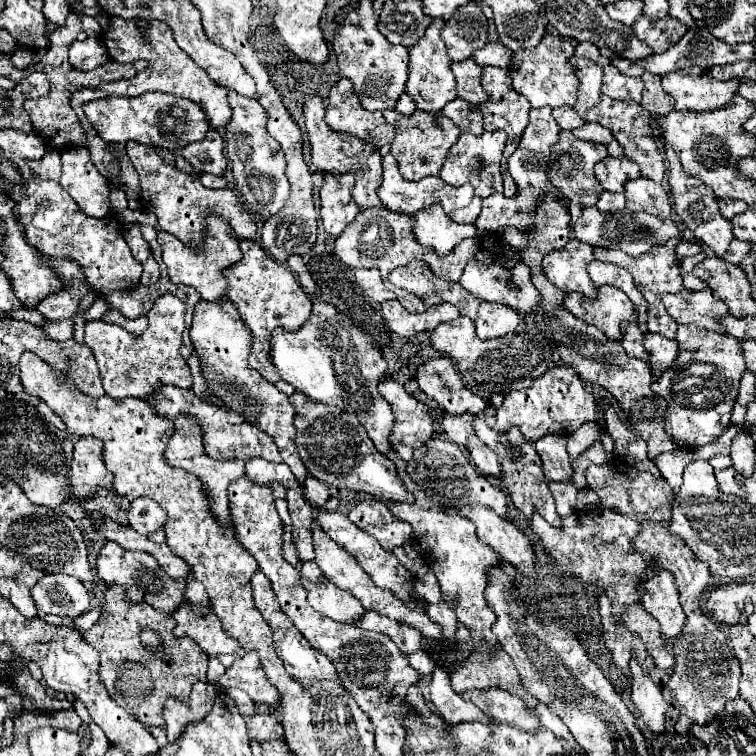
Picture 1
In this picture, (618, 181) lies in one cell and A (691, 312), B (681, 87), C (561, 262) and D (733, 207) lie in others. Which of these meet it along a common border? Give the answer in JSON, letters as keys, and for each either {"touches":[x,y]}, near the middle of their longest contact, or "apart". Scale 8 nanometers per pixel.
{"A":"apart","B":"apart","C":"apart","D":"apart"}

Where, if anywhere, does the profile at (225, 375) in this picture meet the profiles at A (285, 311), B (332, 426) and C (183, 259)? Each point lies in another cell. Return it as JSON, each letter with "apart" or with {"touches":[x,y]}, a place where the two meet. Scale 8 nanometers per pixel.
{"A":{"touches":[251,342]},"B":{"touches":[295,436]},"C":{"touches":[212,301]}}

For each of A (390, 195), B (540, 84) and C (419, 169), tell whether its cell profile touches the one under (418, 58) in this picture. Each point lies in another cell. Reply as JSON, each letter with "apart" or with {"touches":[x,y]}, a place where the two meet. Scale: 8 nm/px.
{"A":"apart","B":"apart","C":{"touches":[428,111]}}

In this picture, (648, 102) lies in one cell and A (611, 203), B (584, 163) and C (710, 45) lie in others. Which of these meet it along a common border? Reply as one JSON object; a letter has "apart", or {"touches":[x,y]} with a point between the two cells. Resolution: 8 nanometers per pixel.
{"A":"apart","B":"apart","C":{"touches":[651,73]}}

